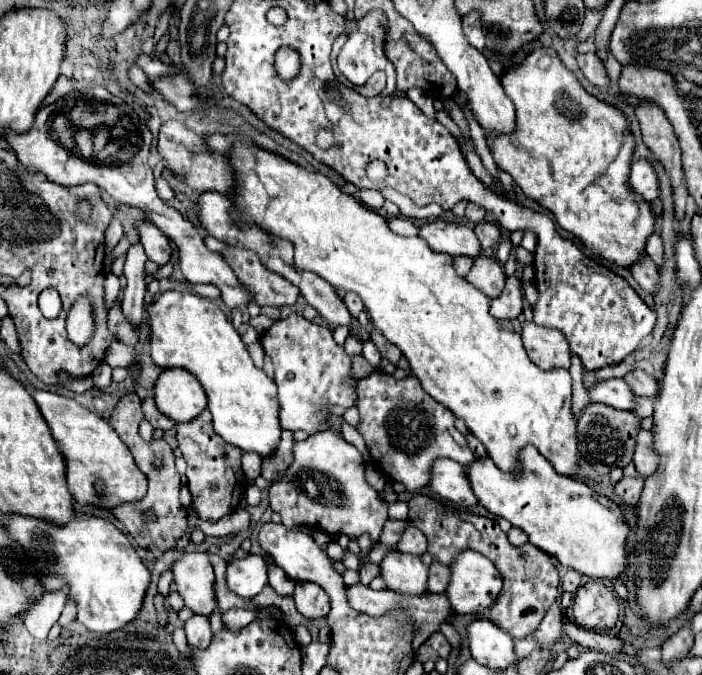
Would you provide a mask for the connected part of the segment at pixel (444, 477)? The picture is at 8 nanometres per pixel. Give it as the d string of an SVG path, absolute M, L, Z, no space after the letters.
M436 459L430 469L430 483L428 487L438 493L444 501L472 507L476 505L476 497L472 495L470 483L464 473L464 465L452 459Z

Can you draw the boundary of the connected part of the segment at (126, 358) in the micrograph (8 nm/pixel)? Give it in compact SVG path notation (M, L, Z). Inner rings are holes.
M112 341L112 345L104 353L104 363L112 363L112 367L128 367L132 361L134 361L134 349L118 341Z

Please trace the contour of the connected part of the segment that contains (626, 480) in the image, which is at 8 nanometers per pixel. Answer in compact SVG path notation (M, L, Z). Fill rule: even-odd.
M622 477L616 485L614 485L614 493L620 499L626 499L628 505L636 505L640 501L640 493L644 487L644 479L642 477Z

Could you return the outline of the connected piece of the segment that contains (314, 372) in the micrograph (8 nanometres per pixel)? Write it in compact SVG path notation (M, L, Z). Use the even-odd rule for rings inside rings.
M292 313L290 317L276 321L262 335L260 343L274 363L282 429L302 429L312 435L322 421L340 427L338 417L356 403L356 381L350 377L350 357L332 339L332 327L310 323L302 315ZM326 413L332 413L334 417L324 417Z

